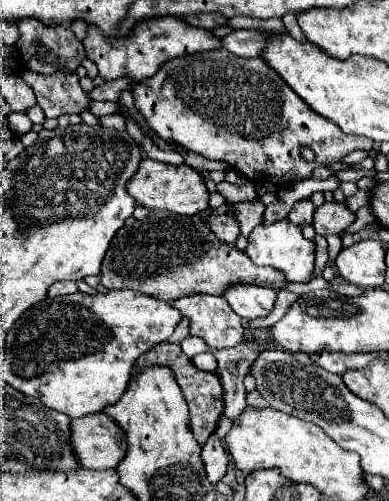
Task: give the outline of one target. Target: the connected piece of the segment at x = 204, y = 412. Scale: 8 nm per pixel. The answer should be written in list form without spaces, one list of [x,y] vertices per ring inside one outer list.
[[[159,343],[155,345],[151,351],[147,351],[145,355],[141,355],[137,361],[135,361],[135,367],[133,367],[133,373],[131,375],[137,375],[139,371],[147,369],[147,367],[153,367],[153,365],[165,365],[173,371],[183,395],[185,395],[185,401],[189,405],[189,419],[191,419],[191,431],[193,431],[193,437],[199,441],[199,445],[205,445],[205,441],[213,435],[215,431],[215,425],[217,425],[217,419],[219,415],[223,413],[223,389],[221,389],[221,383],[219,383],[219,377],[215,373],[205,373],[205,371],[197,371],[193,361],[187,359],[181,351],[179,345],[171,345],[171,343]]]

